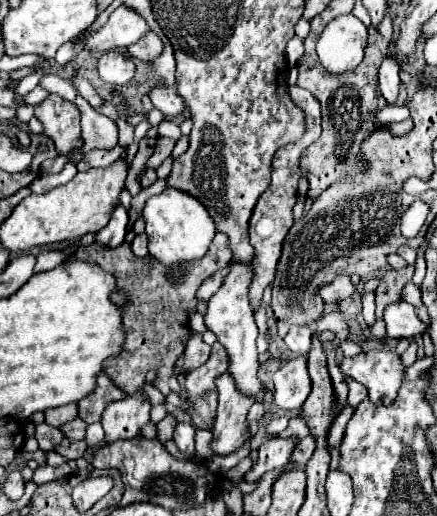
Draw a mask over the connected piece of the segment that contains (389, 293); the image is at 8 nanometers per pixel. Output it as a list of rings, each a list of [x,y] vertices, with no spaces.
[[[408,266],[404,270],[392,270],[380,280],[380,284],[376,288],[376,316],[382,318],[384,306],[400,300],[400,292],[402,292],[404,284],[412,280],[412,274],[414,274],[414,268]]]

